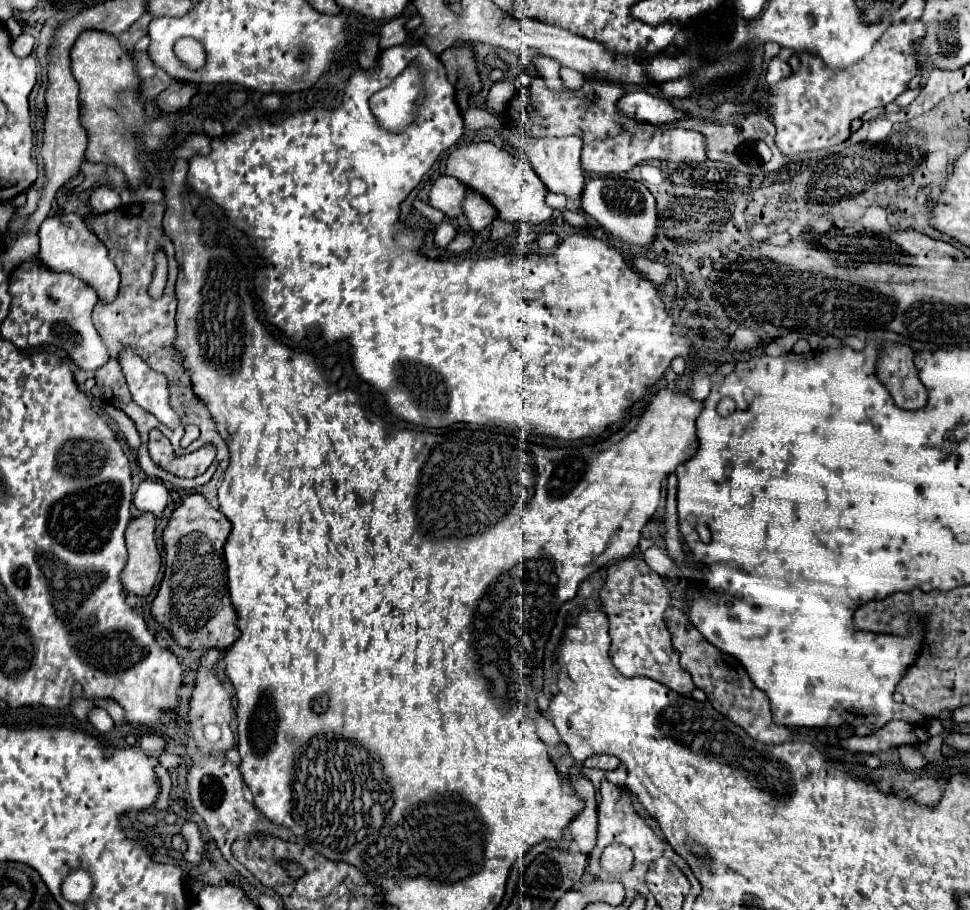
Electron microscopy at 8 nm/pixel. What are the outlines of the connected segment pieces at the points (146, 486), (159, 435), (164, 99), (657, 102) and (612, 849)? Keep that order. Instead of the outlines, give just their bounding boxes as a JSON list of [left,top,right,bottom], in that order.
[[133,480,167,518],[149,430,173,452],[157,80,197,112],[617,92,683,124],[599,844,634,874]]

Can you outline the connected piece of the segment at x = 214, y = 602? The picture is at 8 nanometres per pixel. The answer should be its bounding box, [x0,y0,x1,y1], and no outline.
[151,494,239,650]

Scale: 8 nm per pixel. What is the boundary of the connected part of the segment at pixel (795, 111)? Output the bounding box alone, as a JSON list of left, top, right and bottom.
[769,20,925,154]

